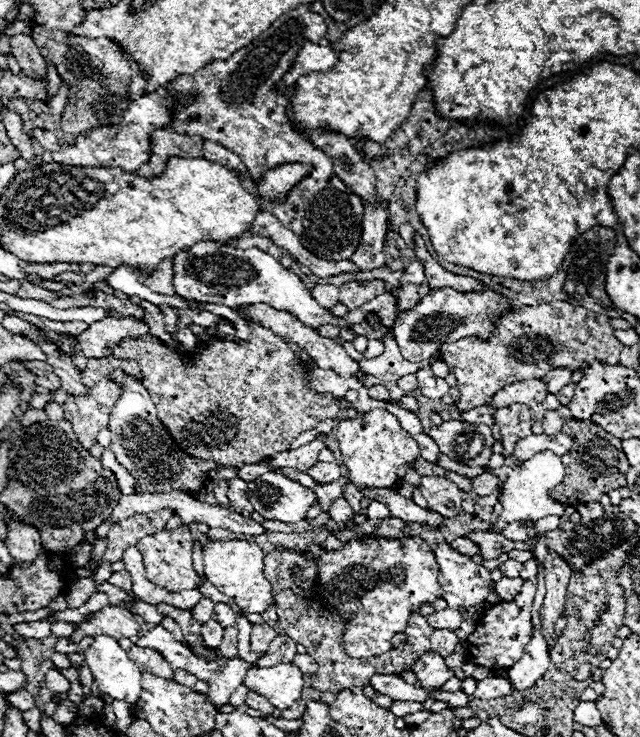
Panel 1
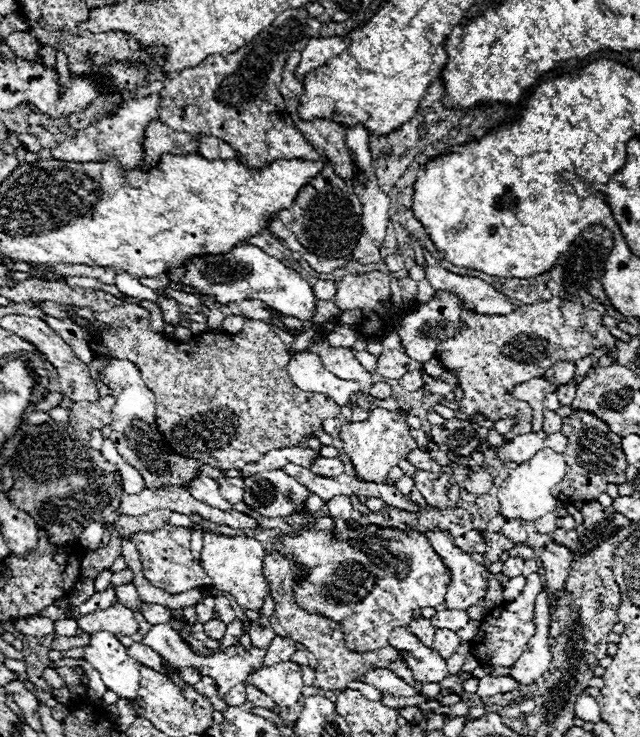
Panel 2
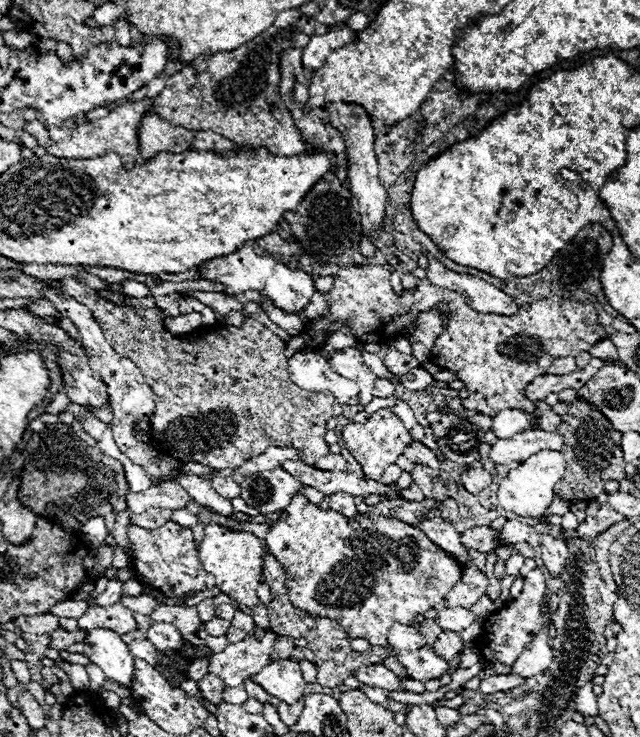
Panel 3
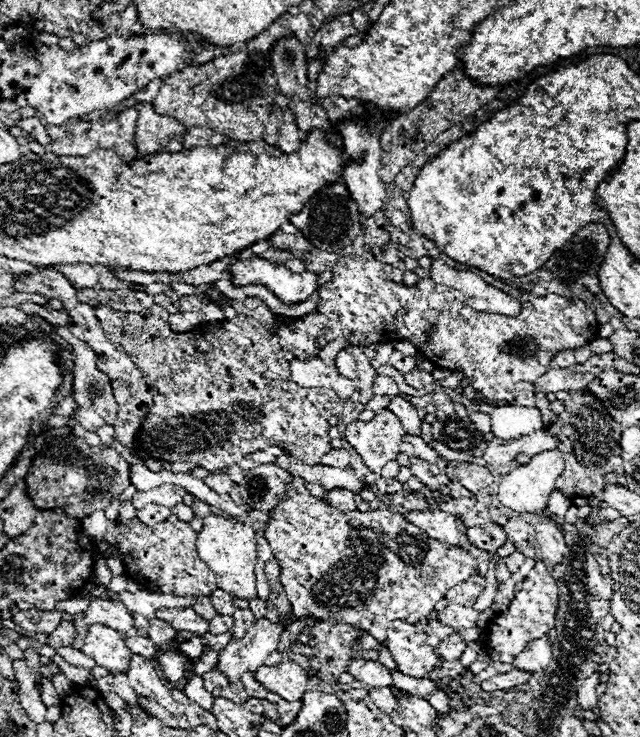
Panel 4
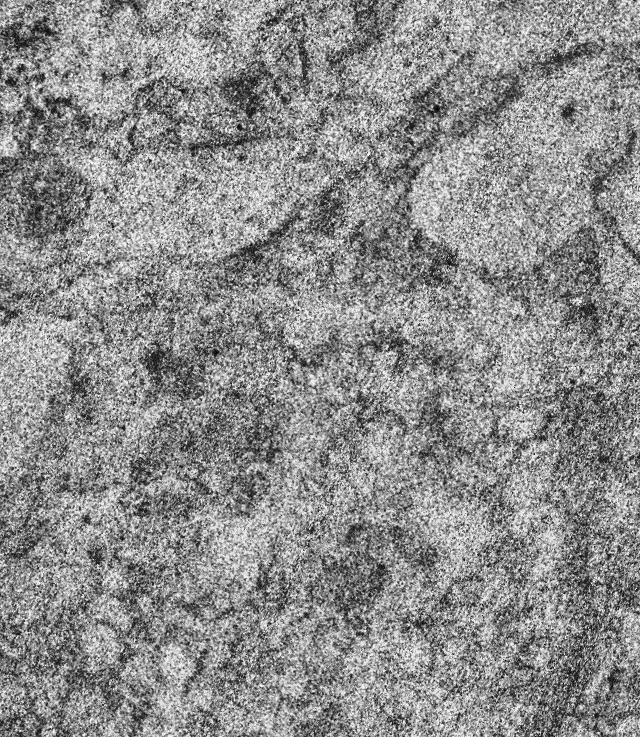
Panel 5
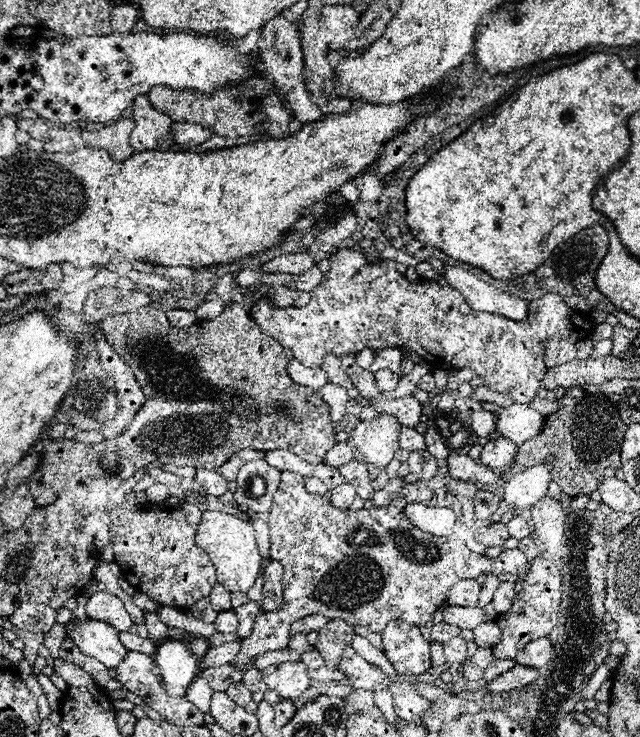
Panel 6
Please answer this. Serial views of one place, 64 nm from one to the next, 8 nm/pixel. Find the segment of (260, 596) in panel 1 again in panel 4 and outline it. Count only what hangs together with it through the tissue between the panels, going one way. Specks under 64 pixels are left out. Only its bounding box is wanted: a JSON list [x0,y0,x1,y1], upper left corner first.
[198,516,256,598]

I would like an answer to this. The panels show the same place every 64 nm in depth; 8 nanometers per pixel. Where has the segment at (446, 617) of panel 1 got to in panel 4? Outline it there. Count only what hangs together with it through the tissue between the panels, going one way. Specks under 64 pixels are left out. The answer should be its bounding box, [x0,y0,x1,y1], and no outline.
[438,604,478,630]

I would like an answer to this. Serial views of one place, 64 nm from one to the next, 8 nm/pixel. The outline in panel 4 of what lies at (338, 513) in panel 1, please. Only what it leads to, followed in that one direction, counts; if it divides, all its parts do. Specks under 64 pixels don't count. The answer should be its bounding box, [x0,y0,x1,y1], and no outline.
[326,488,356,512]

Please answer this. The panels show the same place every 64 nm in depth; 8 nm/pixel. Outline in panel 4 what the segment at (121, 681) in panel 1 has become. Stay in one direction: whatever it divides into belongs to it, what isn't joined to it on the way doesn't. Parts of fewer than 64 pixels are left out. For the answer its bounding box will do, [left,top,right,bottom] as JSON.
[82,624,132,674]

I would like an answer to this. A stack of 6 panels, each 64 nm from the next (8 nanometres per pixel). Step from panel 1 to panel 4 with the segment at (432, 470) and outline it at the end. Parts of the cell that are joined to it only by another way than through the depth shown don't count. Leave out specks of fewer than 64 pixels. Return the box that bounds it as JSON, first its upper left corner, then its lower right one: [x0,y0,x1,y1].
[400,434,438,462]

